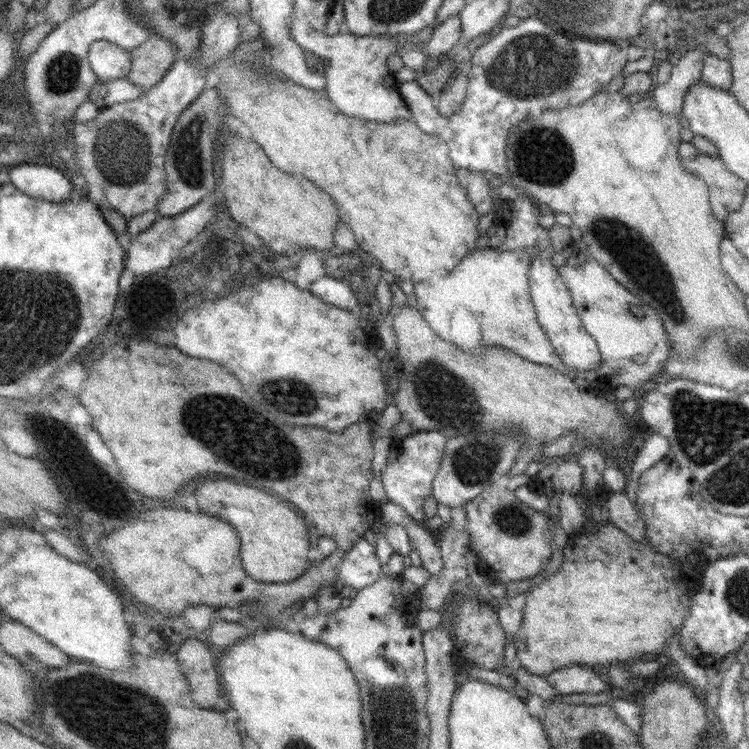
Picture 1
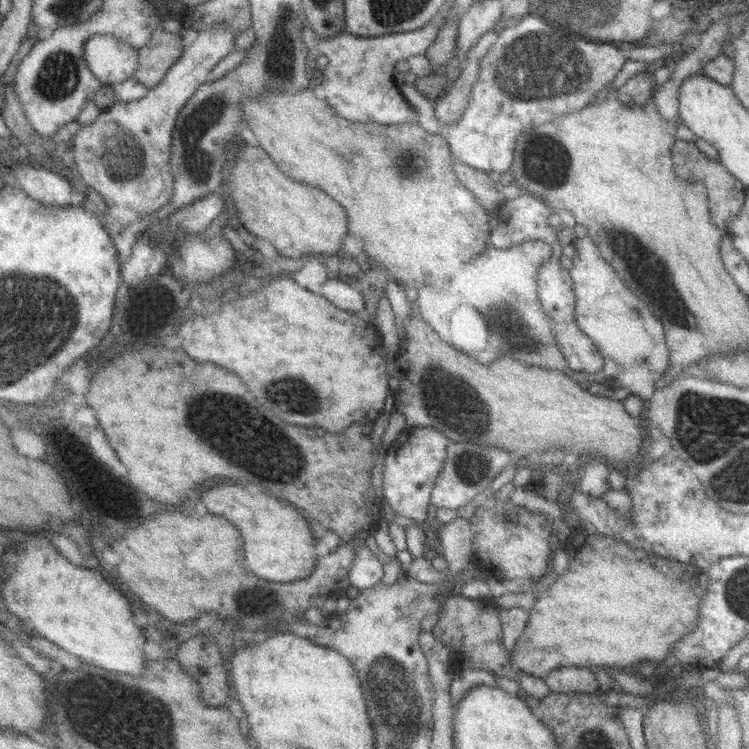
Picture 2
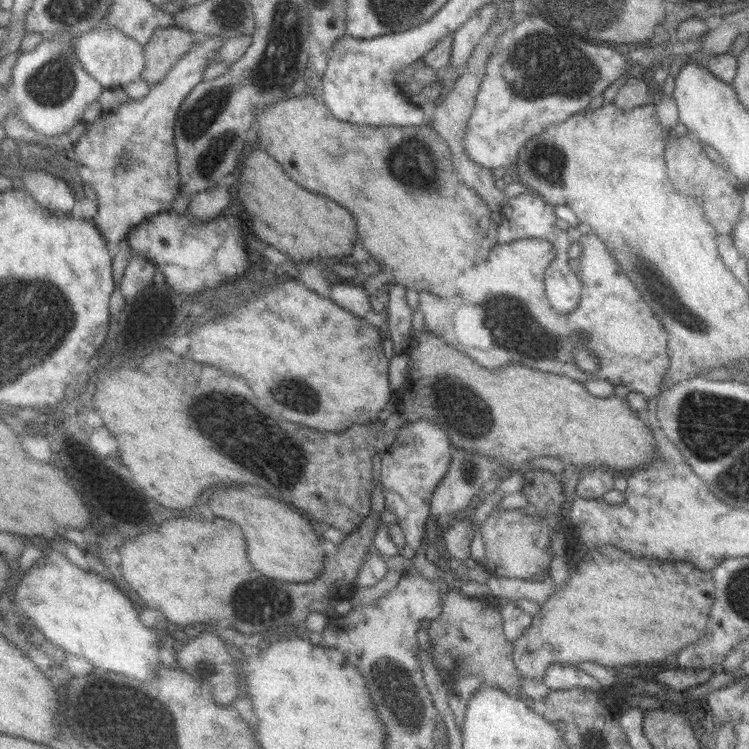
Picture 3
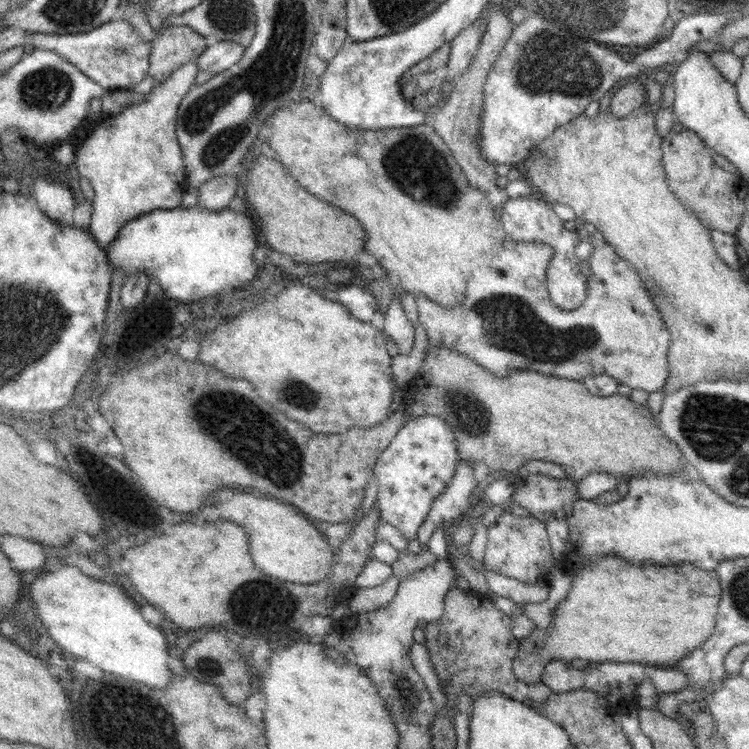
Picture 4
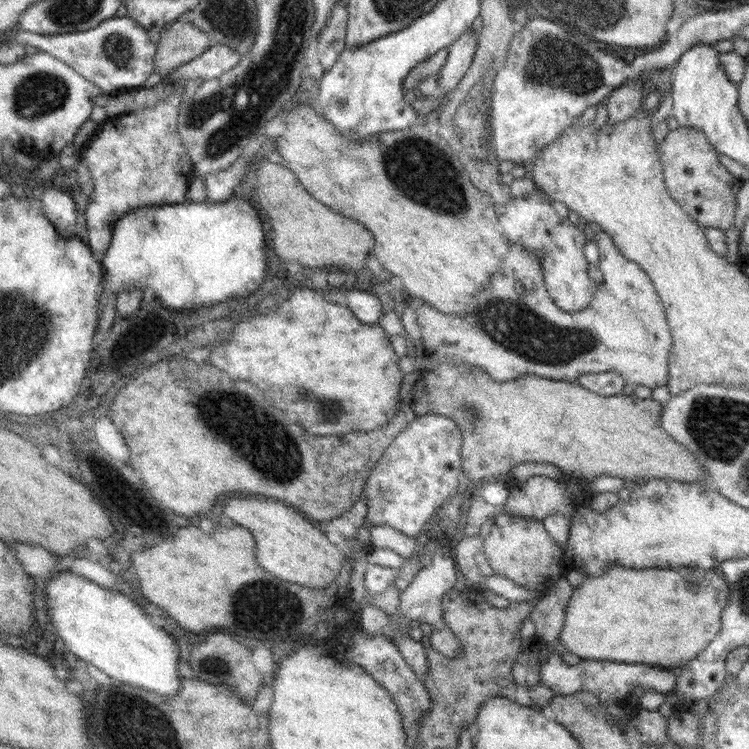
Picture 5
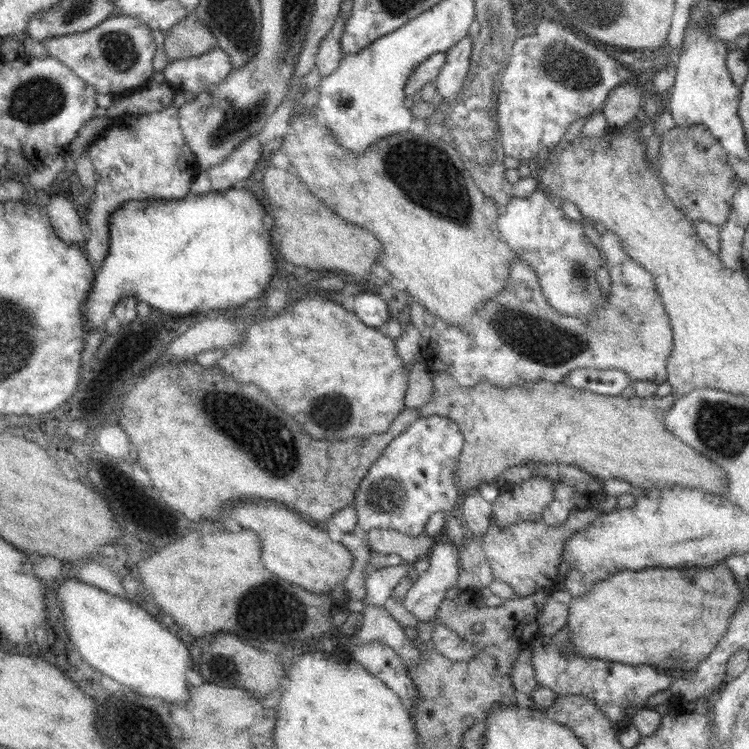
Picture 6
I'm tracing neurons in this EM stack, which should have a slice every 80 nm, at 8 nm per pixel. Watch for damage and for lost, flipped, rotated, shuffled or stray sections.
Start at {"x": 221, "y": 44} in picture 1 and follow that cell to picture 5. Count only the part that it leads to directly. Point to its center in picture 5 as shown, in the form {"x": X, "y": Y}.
{"x": 139, "y": 161}

